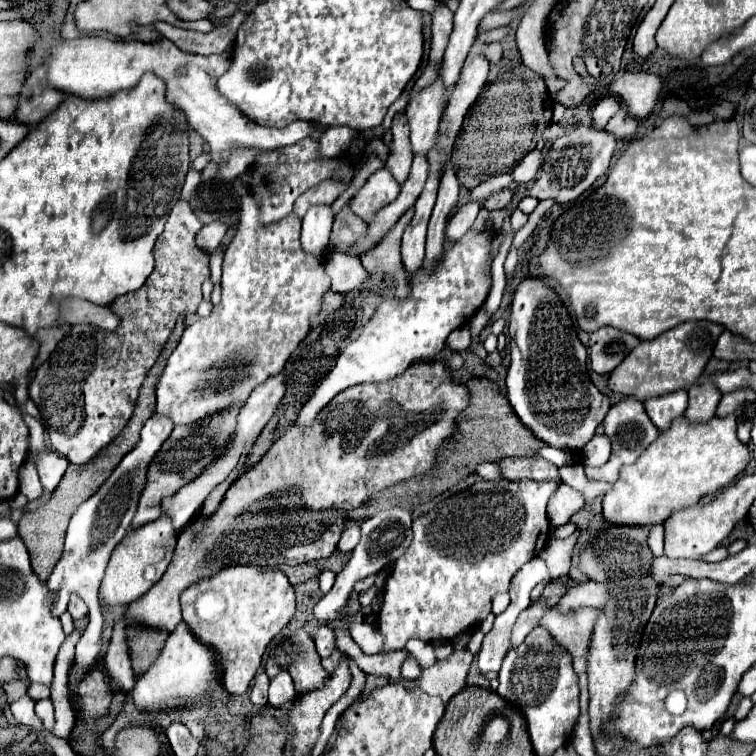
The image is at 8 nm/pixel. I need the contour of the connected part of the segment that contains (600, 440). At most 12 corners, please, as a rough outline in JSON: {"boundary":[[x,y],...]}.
{"boundary":[[592,437],[582,449],[584,467],[602,467],[610,457],[610,441]]}

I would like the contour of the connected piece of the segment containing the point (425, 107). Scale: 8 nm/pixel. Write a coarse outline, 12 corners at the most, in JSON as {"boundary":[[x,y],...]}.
{"boundary":[[440,77],[406,109],[414,155],[434,147],[442,117]]}

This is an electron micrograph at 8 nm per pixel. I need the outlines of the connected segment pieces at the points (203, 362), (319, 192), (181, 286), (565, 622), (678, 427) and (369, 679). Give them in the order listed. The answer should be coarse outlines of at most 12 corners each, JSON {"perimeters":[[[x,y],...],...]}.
{"perimeters":[[[246,195],[222,303],[188,325],[156,411],[196,423],[280,373],[330,287],[294,213]],[[322,181],[296,199],[294,213],[302,219],[312,205],[336,201],[344,183]],[[178,201],[156,267],[110,309],[72,327],[30,399],[54,451],[88,463],[132,417],[210,255]],[[600,609],[556,613],[540,625],[572,655],[588,655]],[[684,415],[602,499],[650,527],[746,469],[734,415]],[[366,675],[366,685],[358,699],[370,695],[370,691],[390,685],[390,677]]]}

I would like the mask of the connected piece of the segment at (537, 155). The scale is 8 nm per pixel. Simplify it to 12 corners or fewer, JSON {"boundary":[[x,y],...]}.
{"boundary":[[542,151],[530,153],[512,169],[514,183],[534,181],[544,161]]}

